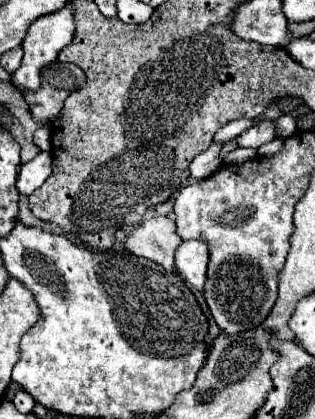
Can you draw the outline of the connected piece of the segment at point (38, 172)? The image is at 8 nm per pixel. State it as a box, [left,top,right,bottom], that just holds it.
[16,162,52,194]

